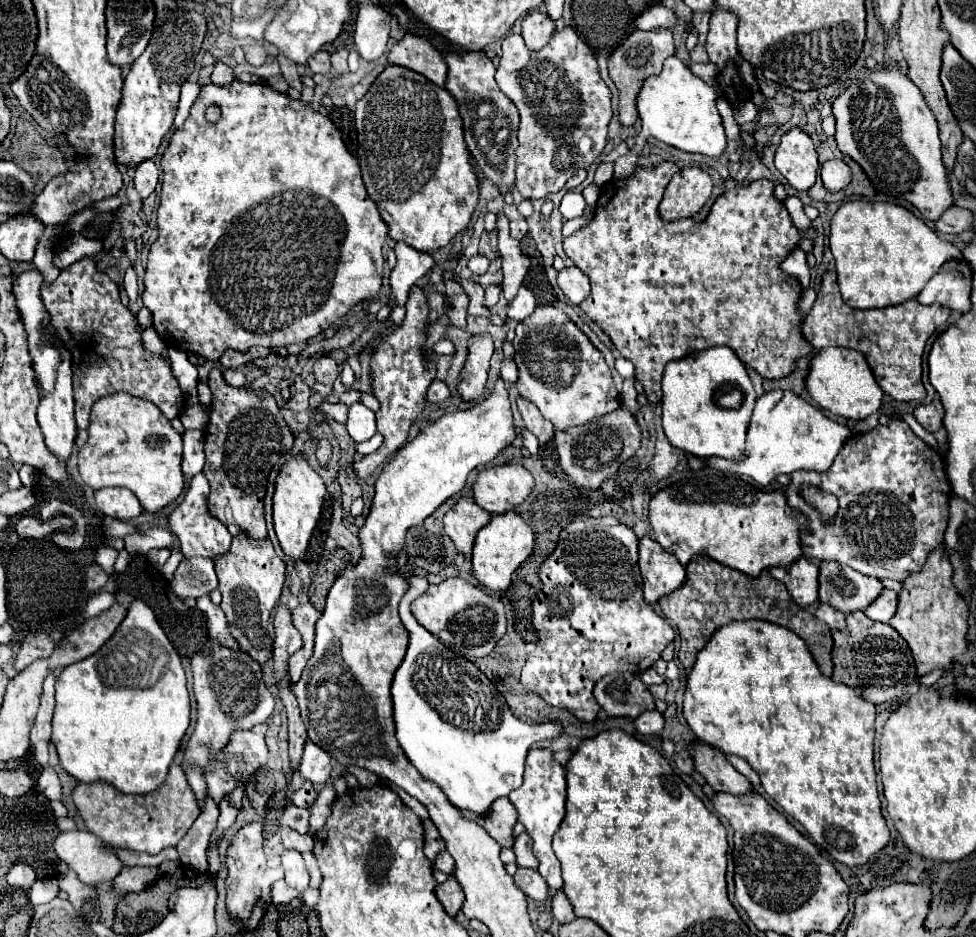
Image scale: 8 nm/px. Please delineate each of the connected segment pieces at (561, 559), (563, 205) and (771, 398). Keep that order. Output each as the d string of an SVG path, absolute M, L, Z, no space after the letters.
M584 518L568 524L560 534L556 550L540 566L540 582L544 584L542 590L530 586L530 608L524 610L524 620L530 620L538 642L528 654L522 684L542 696L550 706L566 708L576 718L592 722L600 712L600 706L592 696L596 680L614 670L648 670L660 658L660 652L668 642L672 642L674 628L646 604L638 568L638 538L632 528L616 518Z
M570 190L568 194L564 194L562 202L560 202L560 214L562 220L574 220L580 218L586 210L586 200L582 196L580 190Z
M772 390L766 392L764 396L758 398L752 420L750 420L750 428L748 428L748 438L746 438L746 452L742 460L730 462L726 466L726 460L722 458L704 458L704 462L710 468L720 468L720 470L730 470L736 474L744 474L754 478L758 484L766 486L770 484L770 480L774 480L778 474L790 474L794 470L816 470L816 472L824 472L832 460L838 456L842 444L846 442L846 438L850 436L850 428L844 424L838 424L830 418L826 418L818 408L814 408L812 404L808 404L806 400L802 400L800 396L796 396L790 390Z

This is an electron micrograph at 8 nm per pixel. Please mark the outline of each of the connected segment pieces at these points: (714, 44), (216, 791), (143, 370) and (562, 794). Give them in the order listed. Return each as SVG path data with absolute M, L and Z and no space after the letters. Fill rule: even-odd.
M716 6L712 18L710 18L710 32L706 40L706 50L710 56L710 62L718 66L718 70L724 70L724 66L736 58L738 44L736 44L736 26L738 20L734 14L724 12Z
M258 724L252 730L238 730L230 736L228 746L220 752L218 760L208 768L208 776L206 776L206 784L208 784L208 796L212 796L212 800L216 800L216 806L220 804L222 796L230 794L234 788L238 788L240 784L246 784L256 770L260 770L260 766L266 764L268 760L268 748L264 742L268 724Z
M84 258L64 268L54 284L42 286L42 300L52 316L52 326L58 330L64 346L72 352L78 428L88 428L92 404L114 392L126 392L154 402L168 418L180 414L184 396L170 374L170 366L162 356L142 348L134 314L122 306L118 286L104 272L97 270L93 260Z
M530 750L524 764L524 784L518 790L510 792L510 802L518 810L518 822L526 826L526 832L534 840L534 856L540 860L540 876L548 882L550 890L562 890L564 882L560 876L560 862L552 850L552 836L558 830L564 818L564 800L566 800L566 770L564 766L552 760L550 750Z

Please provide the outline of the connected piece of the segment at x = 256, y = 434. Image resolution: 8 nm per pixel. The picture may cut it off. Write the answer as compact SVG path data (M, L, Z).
M218 368L210 370L208 386L212 390L212 412L204 430L204 476L210 484L208 510L228 528L234 538L244 534L252 536L252 540L266 540L264 494L268 474L272 466L278 464L282 454L292 450L294 436L282 418L276 400L266 390L228 386Z

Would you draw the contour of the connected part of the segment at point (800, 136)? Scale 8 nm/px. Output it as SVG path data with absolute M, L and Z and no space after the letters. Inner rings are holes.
M794 126L782 136L776 148L774 166L796 190L812 188L820 166L816 148L802 128Z

